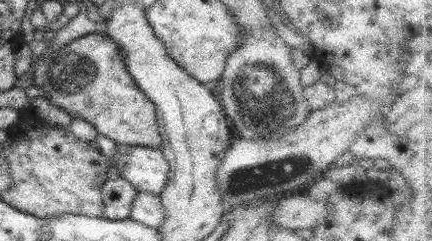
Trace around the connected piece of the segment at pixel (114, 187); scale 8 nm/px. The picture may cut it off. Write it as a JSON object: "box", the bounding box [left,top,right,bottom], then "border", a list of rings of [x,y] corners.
{"box":[101,176,137,220],"border":[[[122,176],[109,178],[102,186],[103,212],[101,217],[107,220],[127,219],[137,191]]]}

